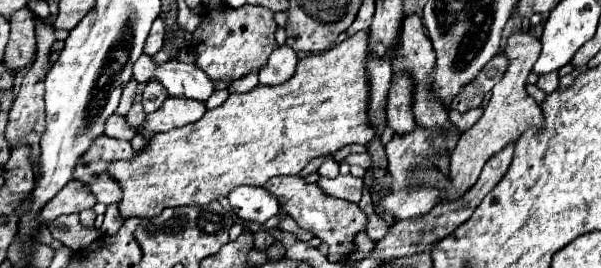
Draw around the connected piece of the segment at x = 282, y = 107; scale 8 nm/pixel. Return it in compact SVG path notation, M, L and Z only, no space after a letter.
M355 33L353 37L347 37L343 43L331 47L329 51L323 51L321 55L307 55L303 59L299 59L297 63L297 71L295 75L275 87L269 85L257 85L255 89L247 91L247 93L233 93L227 97L227 101L211 111L207 111L199 121L189 123L185 127L179 129L171 129L165 133L155 133L147 145L135 153L131 157L131 161L113 161L111 167L107 167L107 173L111 173L111 177L115 177L115 181L119 181L119 185L123 187L123 197L117 203L119 205L119 217L121 219L129 219L129 217L139 217L139 219L147 219L147 217L157 217L165 207L185 207L185 205L207 205L219 197L227 197L235 187L239 185L265 185L271 177L277 175L299 175L299 171L315 157L319 155L327 155L327 153L335 153L345 145L351 143L361 143L367 145L373 137L375 131L371 127L367 127L367 77L365 77L365 63L367 63L367 53L369 53L369 33Z

